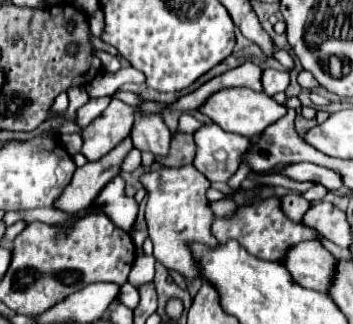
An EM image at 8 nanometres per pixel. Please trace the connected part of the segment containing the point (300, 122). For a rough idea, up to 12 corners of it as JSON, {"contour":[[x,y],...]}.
{"contour":[[298,113],[294,124],[303,138],[308,129],[317,125],[316,118],[307,120]]}

